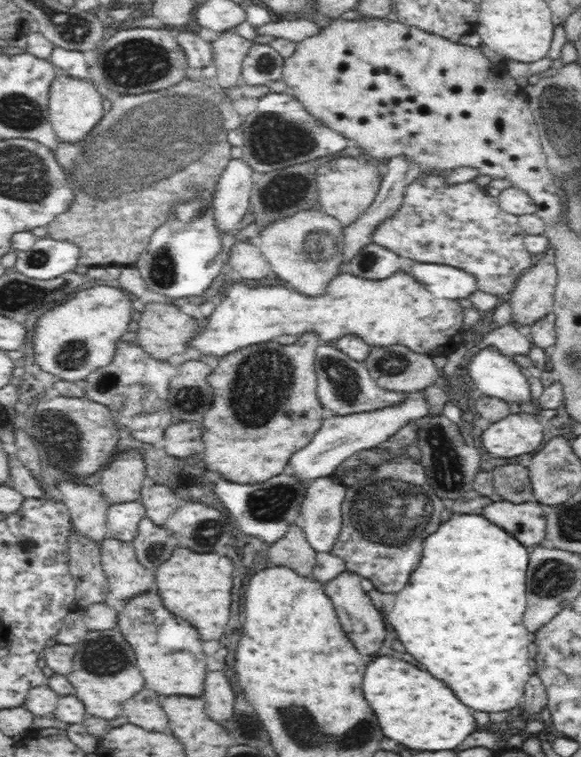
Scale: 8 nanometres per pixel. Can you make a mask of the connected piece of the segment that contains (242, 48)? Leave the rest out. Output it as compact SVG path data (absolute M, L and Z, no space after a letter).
M222 32L211 43L213 65L216 67L216 85L223 90L243 84L242 64L250 53L253 42L236 32Z

